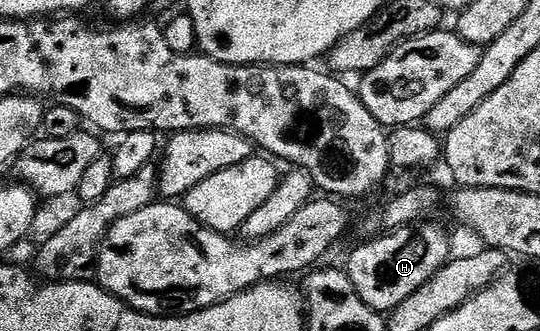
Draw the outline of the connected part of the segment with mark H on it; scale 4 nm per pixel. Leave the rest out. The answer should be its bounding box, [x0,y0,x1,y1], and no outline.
[345,225,452,313]

